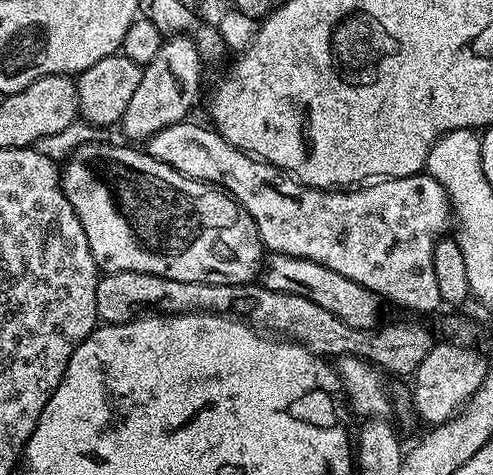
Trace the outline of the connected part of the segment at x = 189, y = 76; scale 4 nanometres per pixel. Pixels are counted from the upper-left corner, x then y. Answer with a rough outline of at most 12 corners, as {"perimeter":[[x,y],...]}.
{"perimeter":[[191,35],[165,39],[143,65],[119,127],[147,141],[200,96]]}

